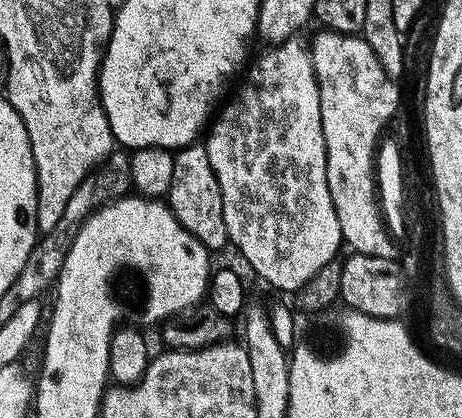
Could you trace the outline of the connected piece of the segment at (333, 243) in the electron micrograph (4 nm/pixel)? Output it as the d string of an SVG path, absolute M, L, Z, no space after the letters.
M295 38L284 40L246 69L247 77L245 72L239 93L222 105L223 113L221 108L205 136L209 166L213 166L217 186L221 186L228 241L233 248L235 244L236 250L247 259L248 266L265 283L288 294L298 292L300 286L321 270L321 266L336 259L343 244L341 222L337 222L337 210L333 210L327 181L319 87L310 51L297 41Z

